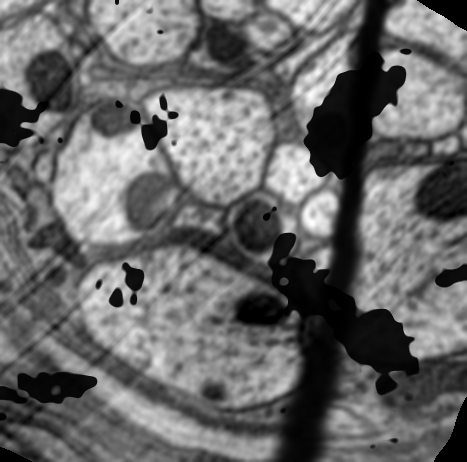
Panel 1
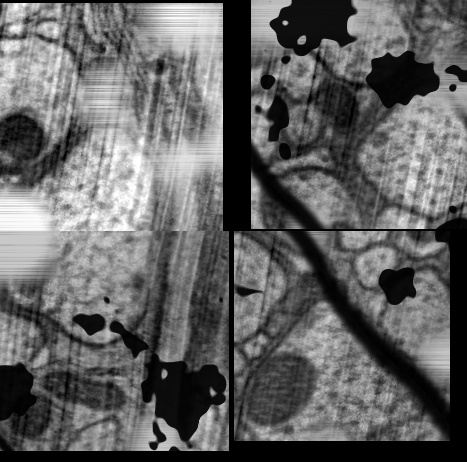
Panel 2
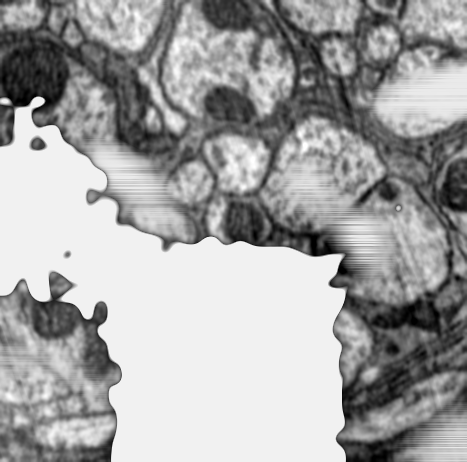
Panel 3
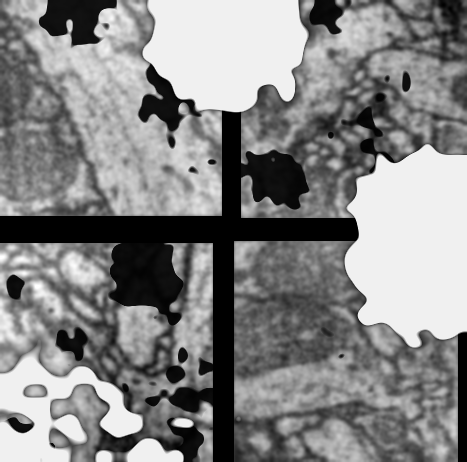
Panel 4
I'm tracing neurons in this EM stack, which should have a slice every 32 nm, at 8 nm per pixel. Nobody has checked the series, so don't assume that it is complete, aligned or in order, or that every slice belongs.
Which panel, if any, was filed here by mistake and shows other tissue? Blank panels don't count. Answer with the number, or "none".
4

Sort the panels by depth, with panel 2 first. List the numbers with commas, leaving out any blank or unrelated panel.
2, 1, 3

